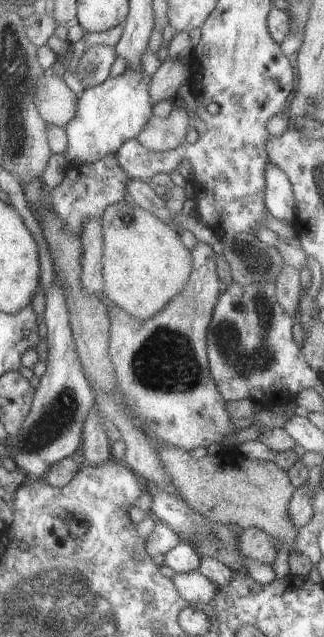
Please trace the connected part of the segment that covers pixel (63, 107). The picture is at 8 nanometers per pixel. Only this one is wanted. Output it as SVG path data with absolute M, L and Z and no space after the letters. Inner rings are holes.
M46 72L34 86L33 101L45 123L64 128L74 118L77 96L60 77Z

